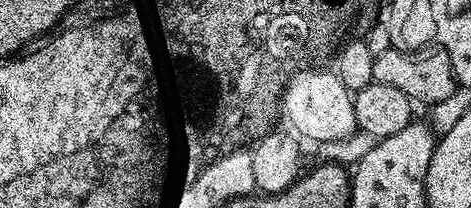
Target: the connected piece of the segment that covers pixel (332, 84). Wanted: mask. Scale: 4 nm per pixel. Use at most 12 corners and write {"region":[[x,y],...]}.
{"region":[[297,71],[283,115],[309,141],[357,131],[335,71]]}

